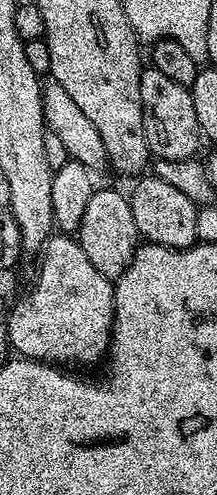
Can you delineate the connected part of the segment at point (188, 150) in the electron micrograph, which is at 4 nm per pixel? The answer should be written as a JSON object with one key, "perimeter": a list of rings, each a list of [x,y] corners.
{"perimeter":[[[154,68],[144,69],[141,76],[141,108],[147,146],[156,159],[164,158],[176,162],[194,158],[200,153],[198,150],[201,135],[197,124],[197,111],[193,108],[193,96],[188,87],[169,80],[169,76],[157,72]]]}

